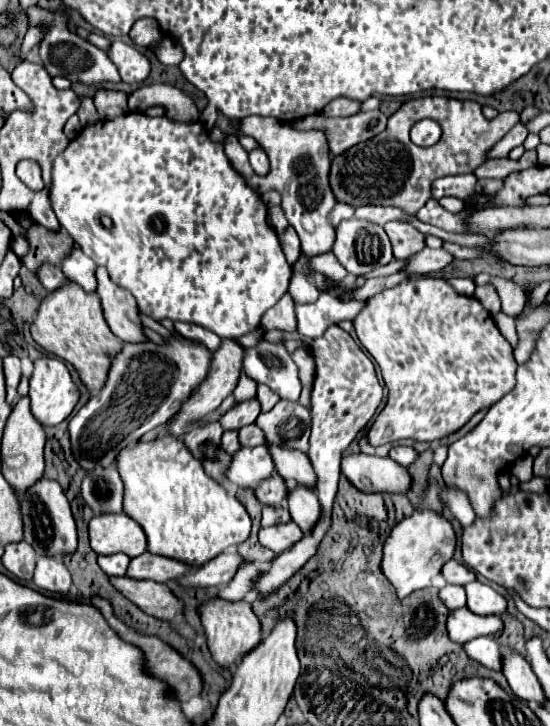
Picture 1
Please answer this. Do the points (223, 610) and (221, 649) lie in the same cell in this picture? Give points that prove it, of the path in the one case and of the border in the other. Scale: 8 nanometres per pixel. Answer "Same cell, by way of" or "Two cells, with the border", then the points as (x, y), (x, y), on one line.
Same cell, by way of (220, 630)

